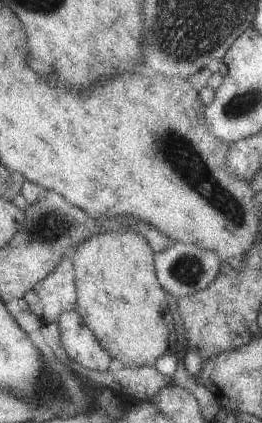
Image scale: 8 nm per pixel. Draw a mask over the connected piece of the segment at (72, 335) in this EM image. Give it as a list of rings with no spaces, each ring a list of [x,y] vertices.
[[[76,310],[62,311],[55,323],[59,329],[60,343],[70,360],[86,369],[101,372],[108,370],[111,357],[96,341]]]

